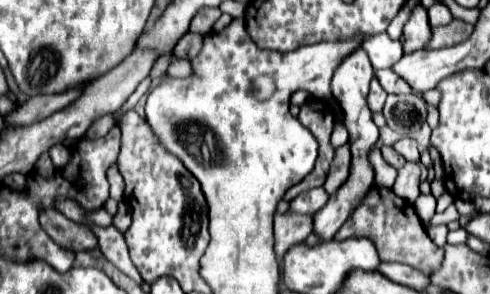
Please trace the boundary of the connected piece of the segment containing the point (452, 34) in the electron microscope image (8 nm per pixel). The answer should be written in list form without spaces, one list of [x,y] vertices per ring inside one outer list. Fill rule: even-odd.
[[[452,20],[452,24],[440,26],[440,28],[434,28],[432,30],[432,40],[430,40],[428,48],[448,48],[448,46],[456,46],[456,44],[468,40],[472,30],[474,30],[472,24],[466,24],[462,20]]]

